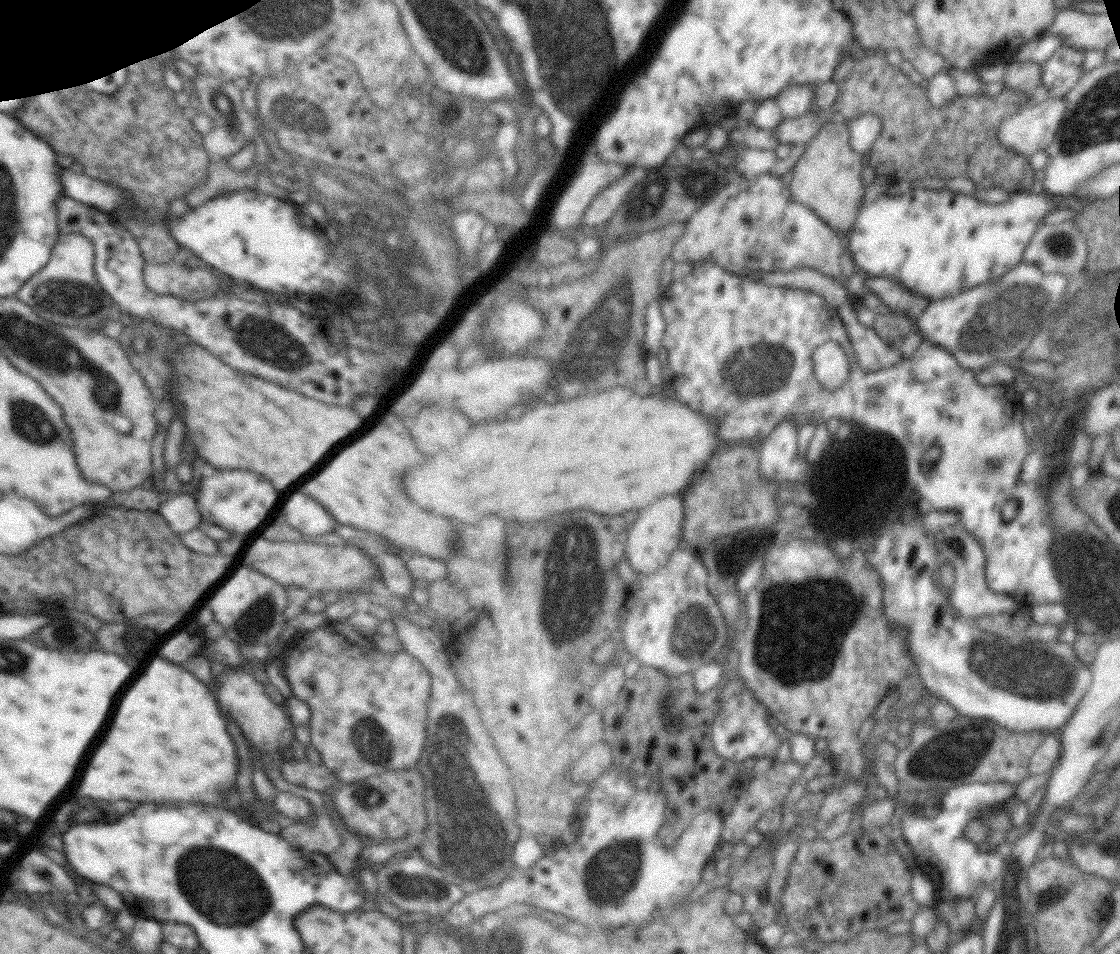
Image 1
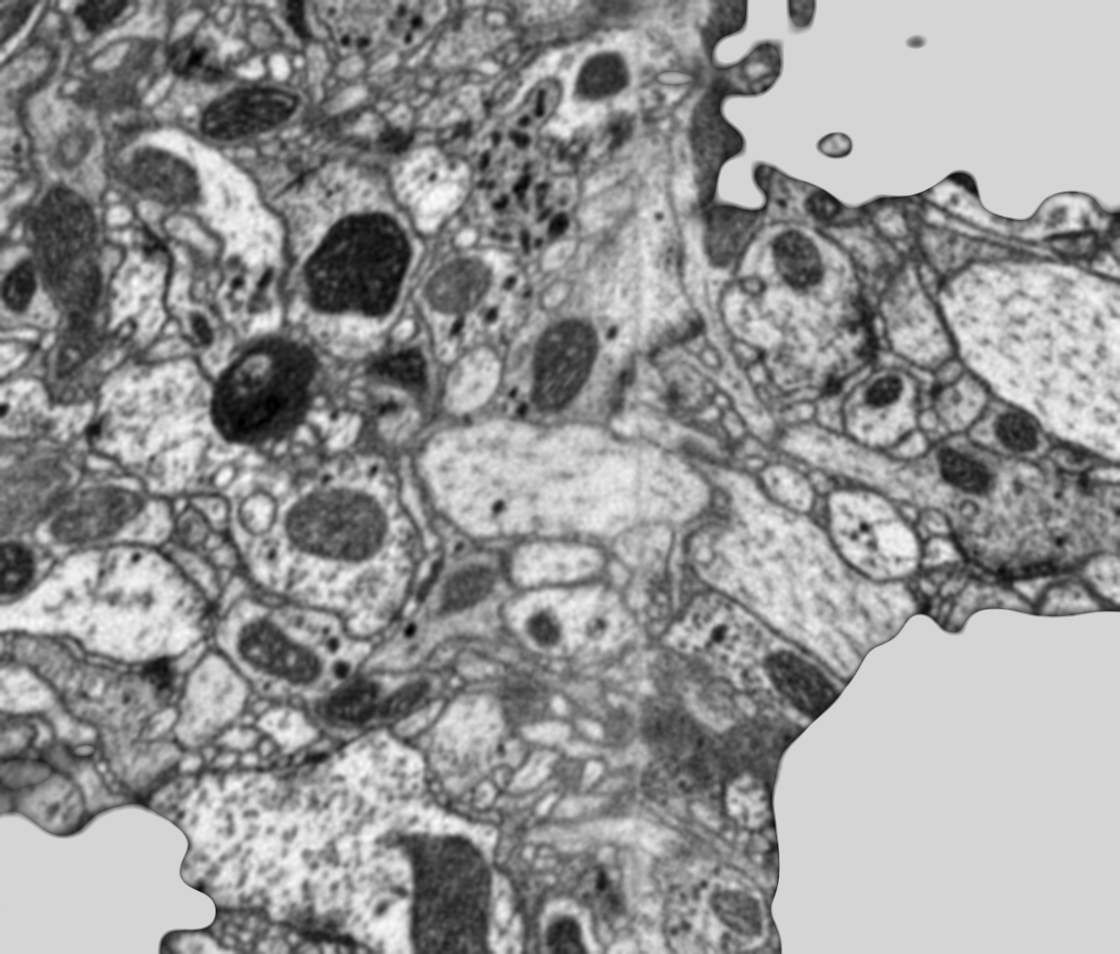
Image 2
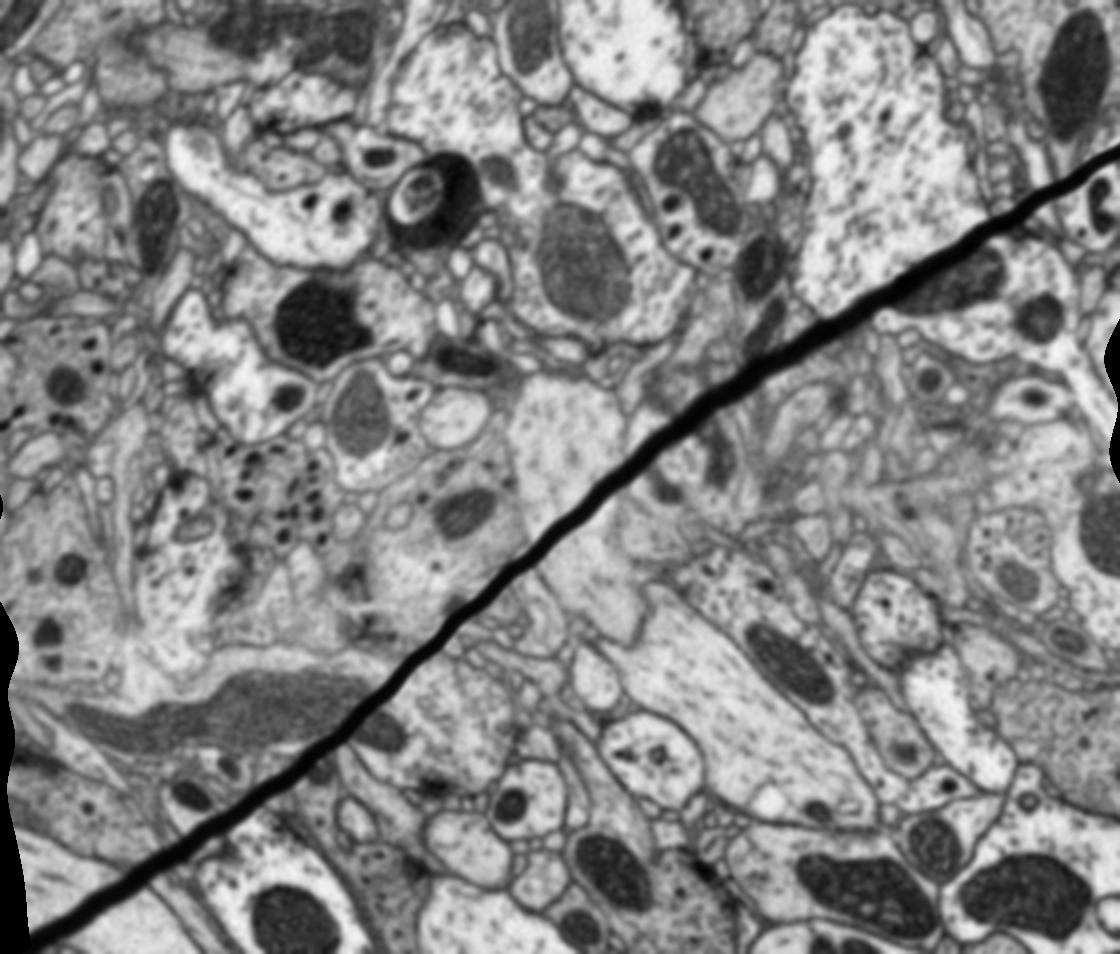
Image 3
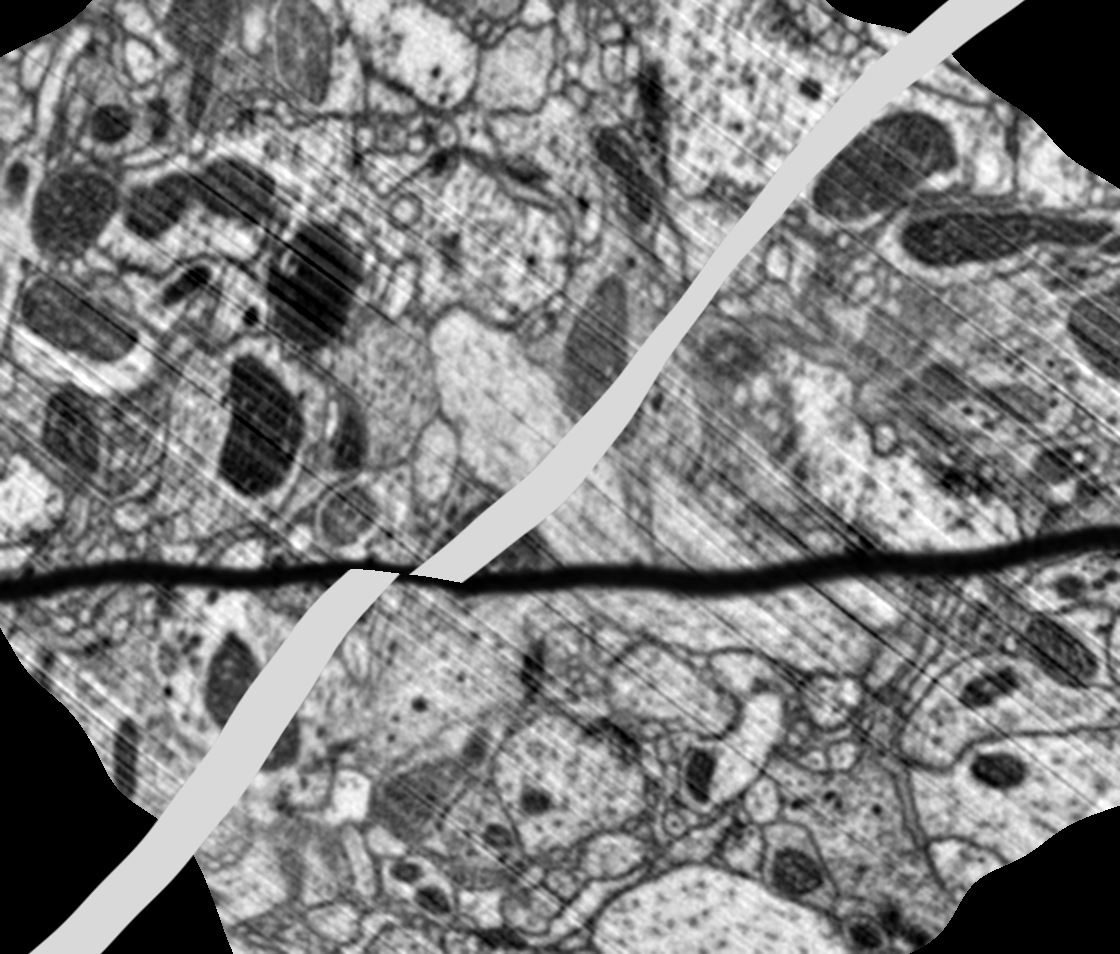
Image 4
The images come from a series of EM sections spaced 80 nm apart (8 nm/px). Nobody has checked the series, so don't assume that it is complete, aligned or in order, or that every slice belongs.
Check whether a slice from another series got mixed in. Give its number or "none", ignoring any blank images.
none

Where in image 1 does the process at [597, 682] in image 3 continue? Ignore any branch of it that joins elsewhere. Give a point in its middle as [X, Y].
[310, 516]

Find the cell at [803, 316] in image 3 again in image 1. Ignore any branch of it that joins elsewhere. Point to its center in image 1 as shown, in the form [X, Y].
[602, 210]

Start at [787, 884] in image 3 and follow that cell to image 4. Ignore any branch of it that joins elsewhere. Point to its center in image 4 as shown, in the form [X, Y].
[979, 696]

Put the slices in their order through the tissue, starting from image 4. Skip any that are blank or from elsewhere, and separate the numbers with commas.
4, 1, 2, 3

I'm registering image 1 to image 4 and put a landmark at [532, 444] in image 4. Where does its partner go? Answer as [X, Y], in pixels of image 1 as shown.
[583, 450]

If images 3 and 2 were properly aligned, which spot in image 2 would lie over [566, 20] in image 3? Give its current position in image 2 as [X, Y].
[101, 552]

